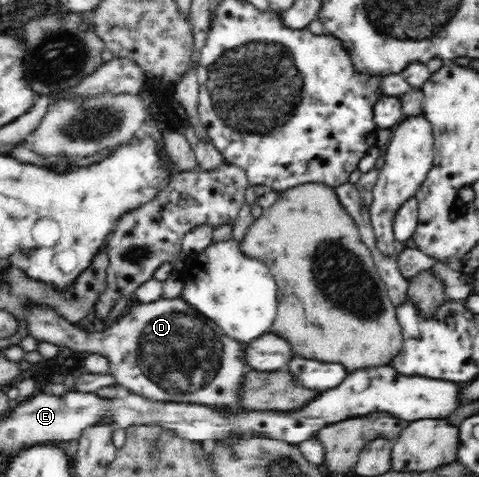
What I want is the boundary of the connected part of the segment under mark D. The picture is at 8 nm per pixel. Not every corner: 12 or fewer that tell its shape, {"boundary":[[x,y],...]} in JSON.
{"boundary":[[181,296],[87,332],[35,305],[29,335],[108,359],[125,393],[240,405],[245,345]]}

